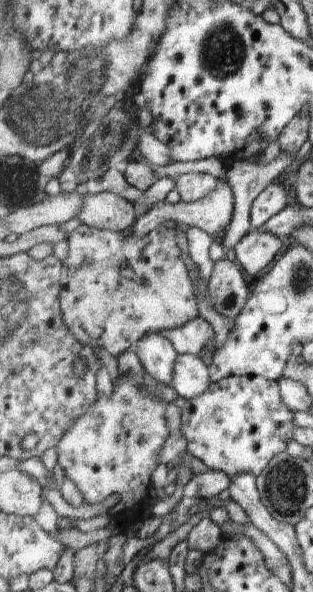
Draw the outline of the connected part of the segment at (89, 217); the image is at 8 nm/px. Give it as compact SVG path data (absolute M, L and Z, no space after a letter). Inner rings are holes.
M106 191L87 193L85 198L79 218L86 225L101 230L126 230L140 219L136 205L121 195Z

